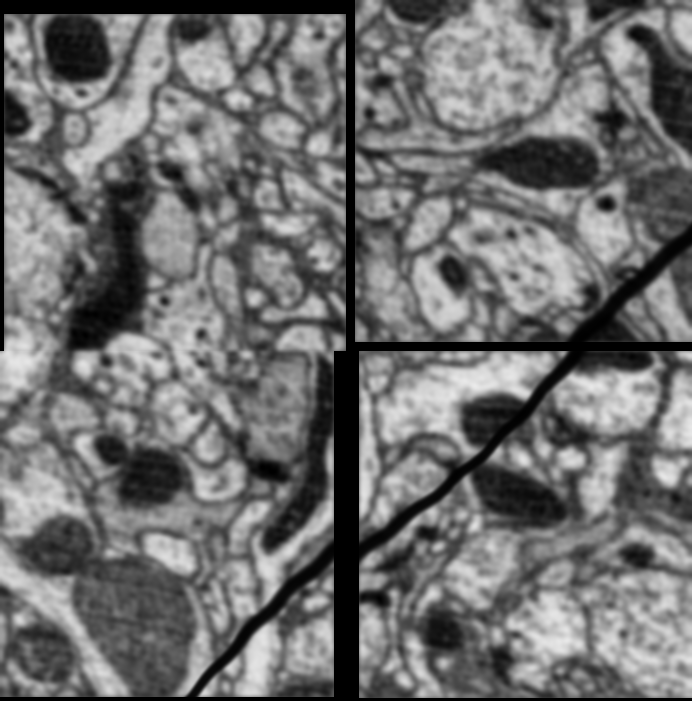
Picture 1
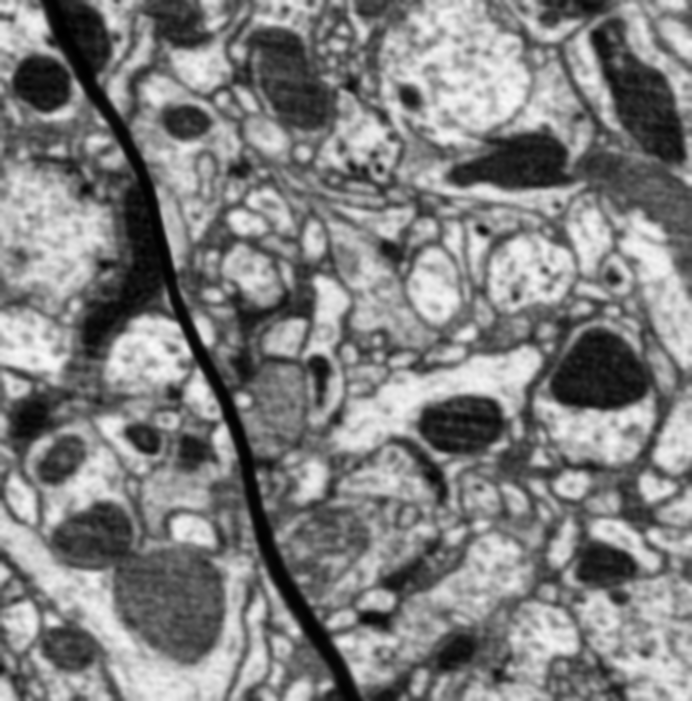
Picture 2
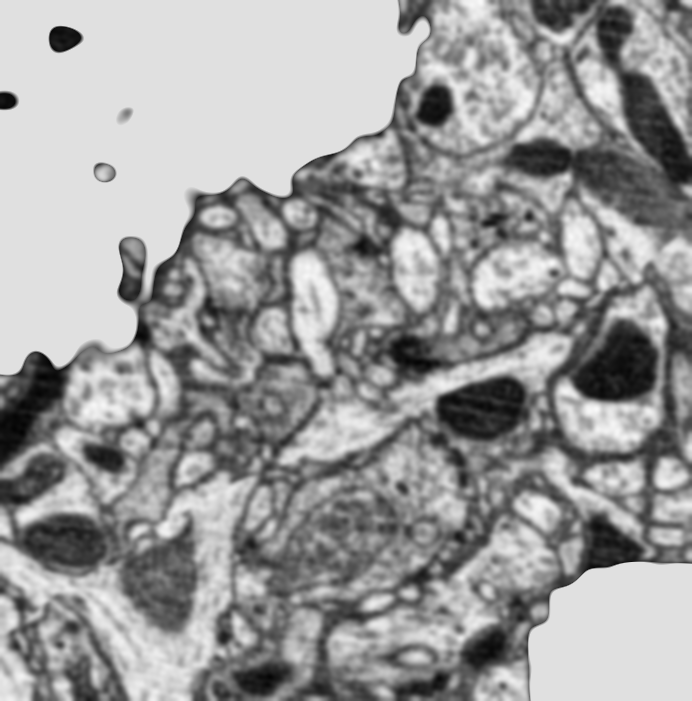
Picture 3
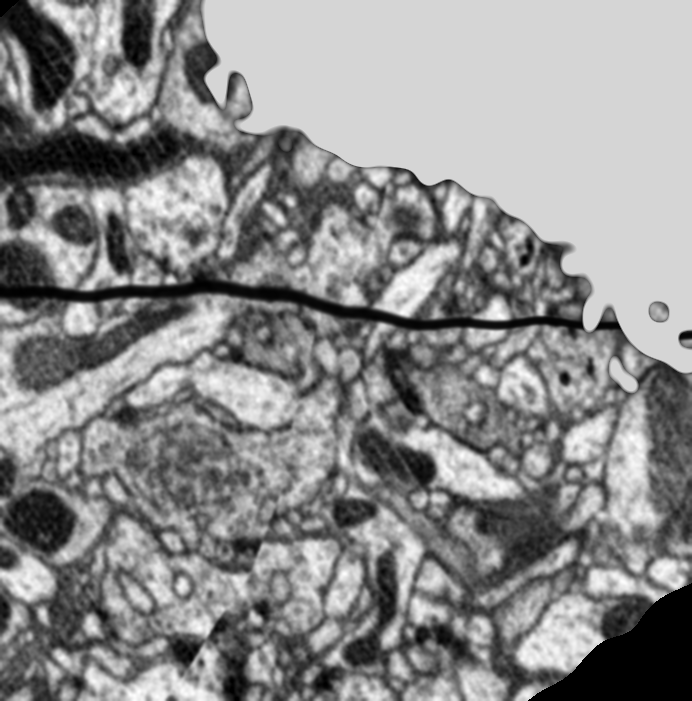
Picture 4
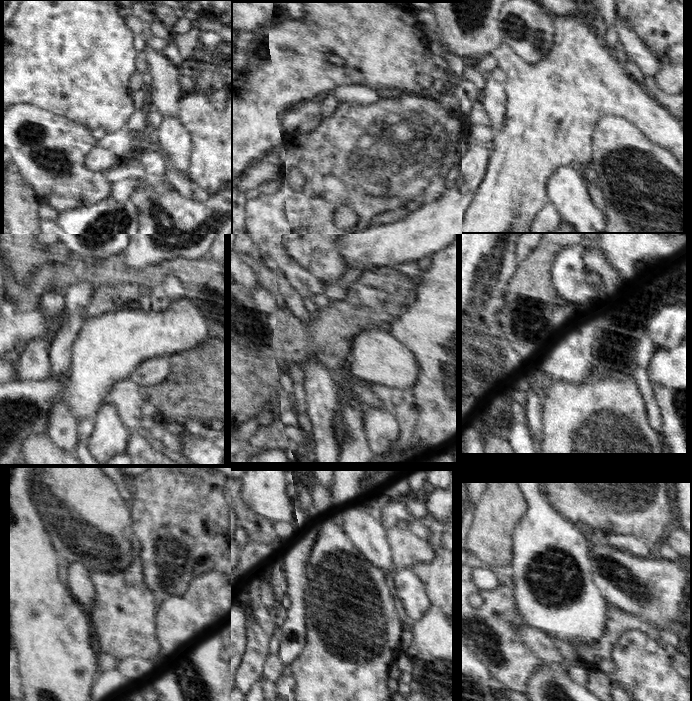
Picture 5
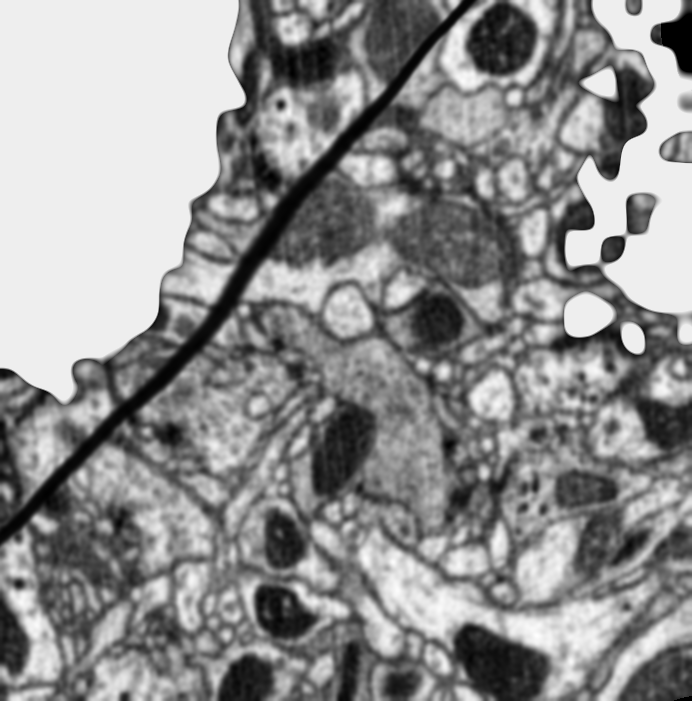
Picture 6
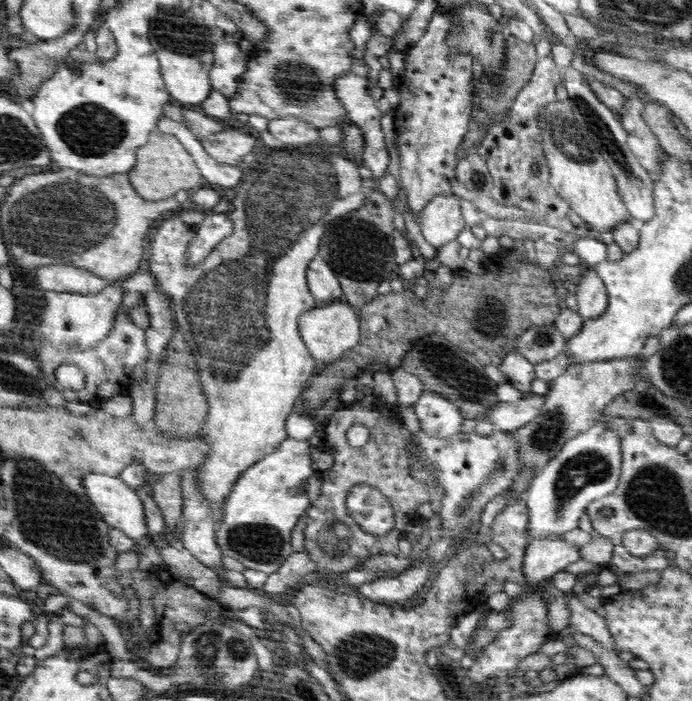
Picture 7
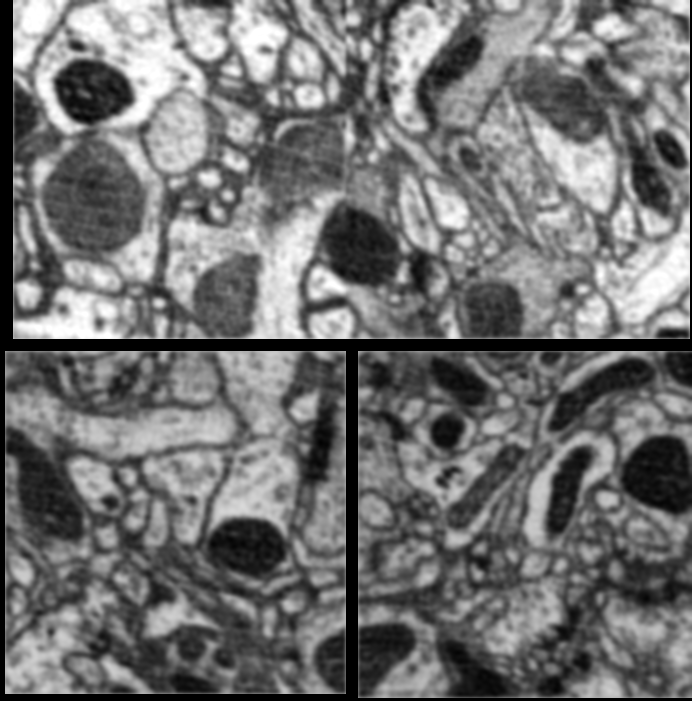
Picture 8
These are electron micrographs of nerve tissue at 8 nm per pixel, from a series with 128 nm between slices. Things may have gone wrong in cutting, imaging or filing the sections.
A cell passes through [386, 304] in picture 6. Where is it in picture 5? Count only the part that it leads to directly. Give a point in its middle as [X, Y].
[380, 427]

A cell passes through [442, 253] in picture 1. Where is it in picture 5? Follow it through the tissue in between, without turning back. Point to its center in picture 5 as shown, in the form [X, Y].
[263, 488]

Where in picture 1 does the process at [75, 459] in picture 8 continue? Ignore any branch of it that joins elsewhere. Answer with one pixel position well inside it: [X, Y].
[177, 553]

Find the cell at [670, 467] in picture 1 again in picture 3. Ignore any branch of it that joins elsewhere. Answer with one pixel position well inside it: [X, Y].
[668, 474]

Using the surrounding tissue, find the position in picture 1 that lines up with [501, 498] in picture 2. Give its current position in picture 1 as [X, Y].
[512, 476]

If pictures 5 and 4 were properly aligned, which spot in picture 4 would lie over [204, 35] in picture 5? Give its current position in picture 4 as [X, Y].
[243, 672]

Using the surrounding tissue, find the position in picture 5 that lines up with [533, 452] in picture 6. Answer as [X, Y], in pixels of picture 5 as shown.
[219, 519]

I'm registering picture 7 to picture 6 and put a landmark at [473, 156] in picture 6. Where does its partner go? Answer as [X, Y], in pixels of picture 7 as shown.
[204, 174]

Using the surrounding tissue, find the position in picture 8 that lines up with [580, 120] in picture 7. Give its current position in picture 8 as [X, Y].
[592, 96]

